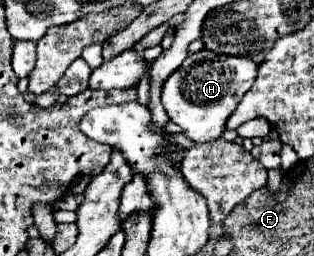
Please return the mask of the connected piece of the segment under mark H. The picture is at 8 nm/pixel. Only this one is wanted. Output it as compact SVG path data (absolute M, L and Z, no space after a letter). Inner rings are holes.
M209 49L193 53L185 59L185 65L177 69L163 85L163 105L173 123L187 131L195 143L219 139L225 131L225 121L239 105L241 97L251 89L257 79L259 63L247 57L219 55Z

